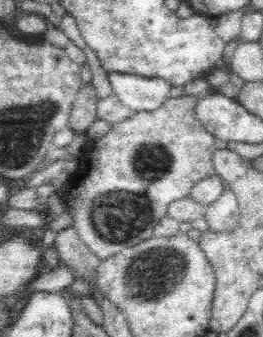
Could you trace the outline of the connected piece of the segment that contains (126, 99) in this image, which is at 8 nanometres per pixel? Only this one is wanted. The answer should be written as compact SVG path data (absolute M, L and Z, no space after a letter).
M119 72L108 73L118 100L132 112L153 112L169 100L171 85L163 78L146 78Z

